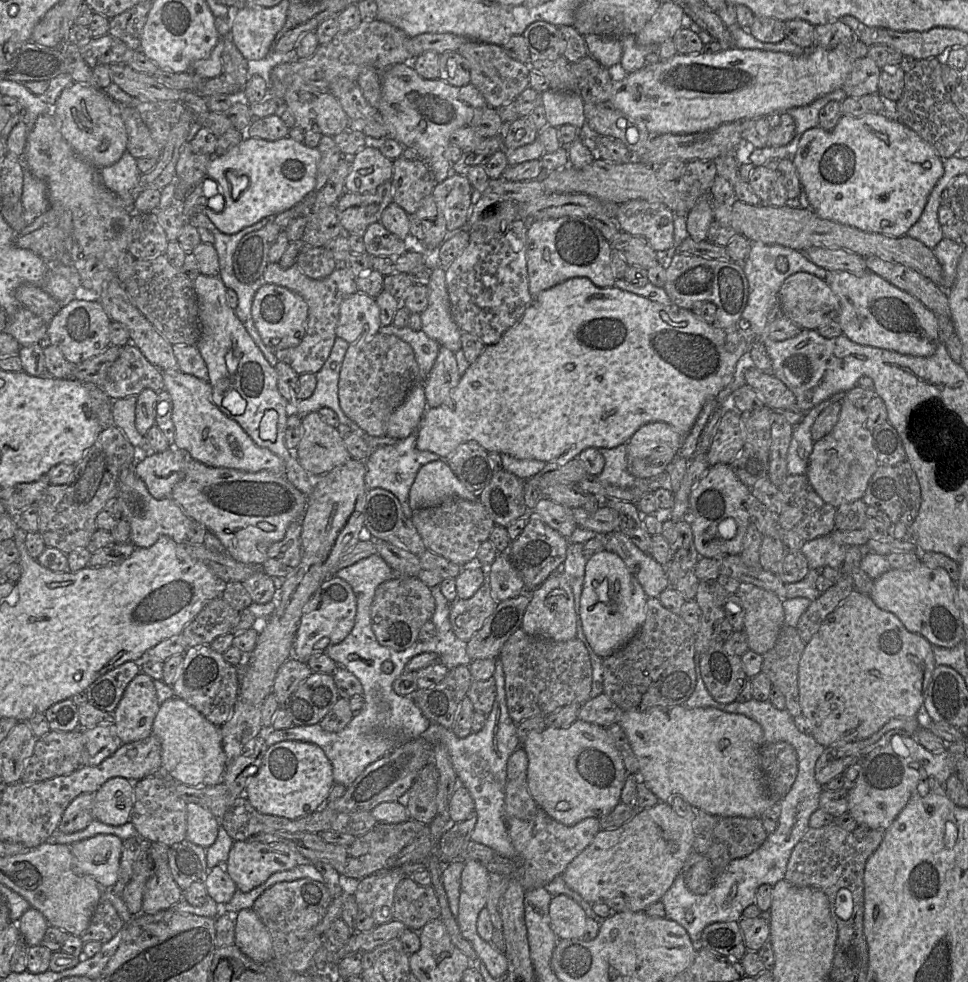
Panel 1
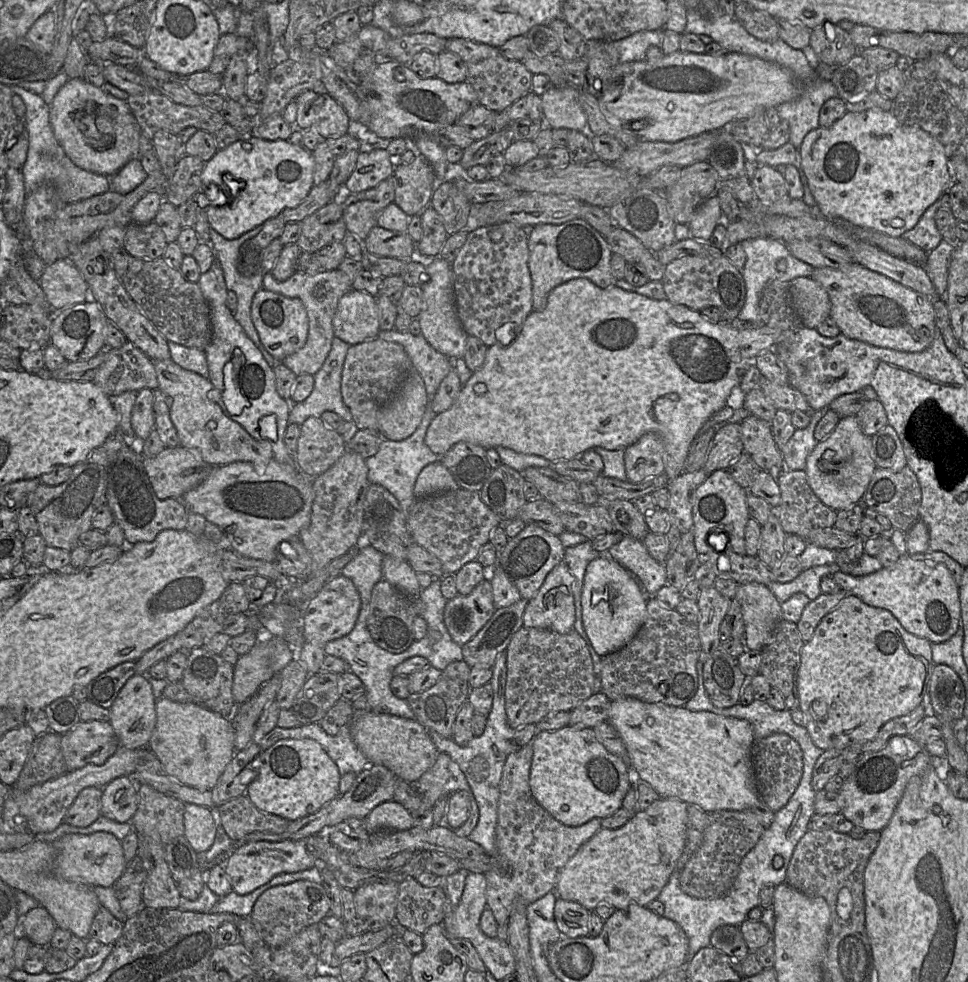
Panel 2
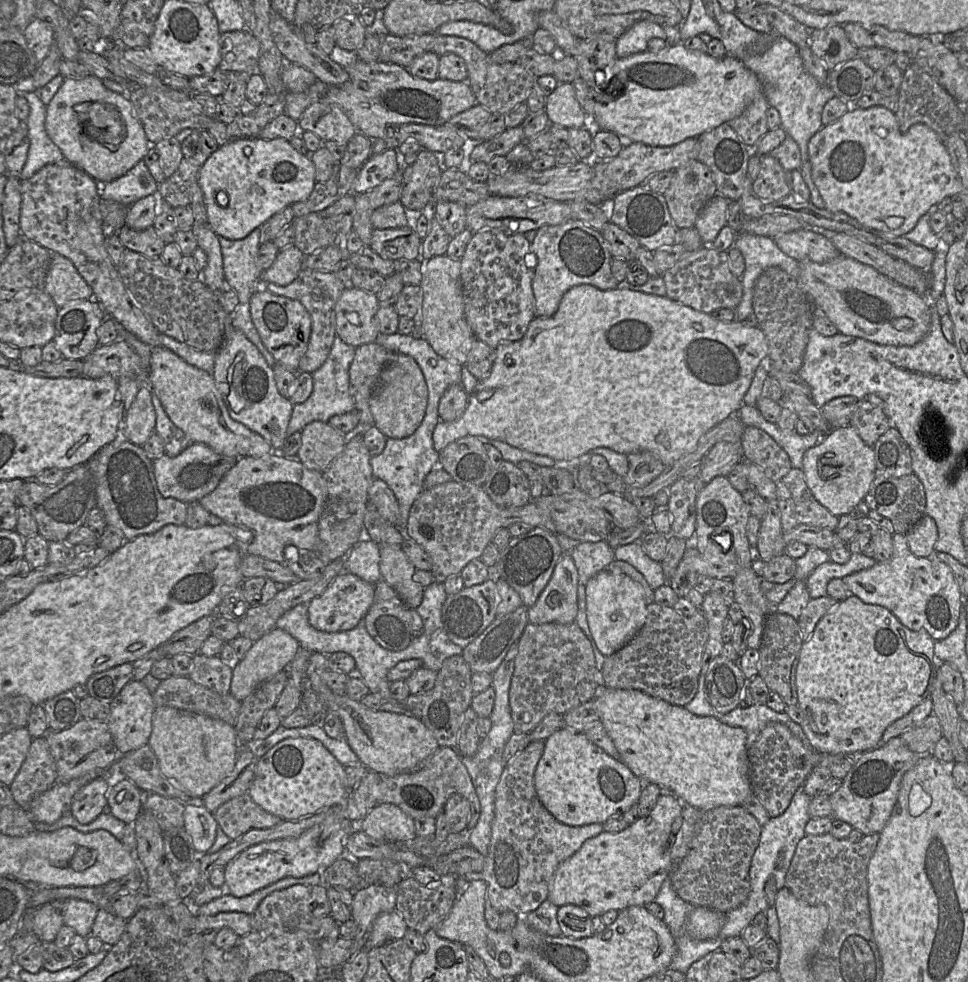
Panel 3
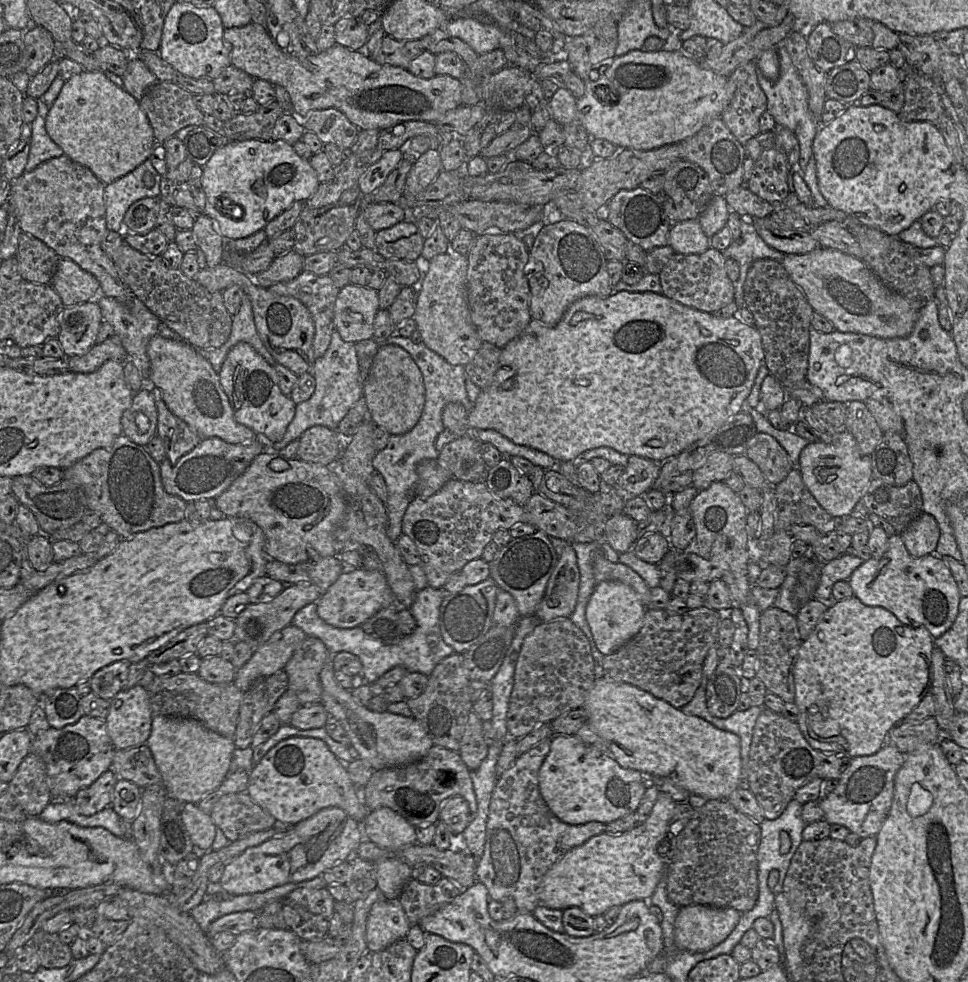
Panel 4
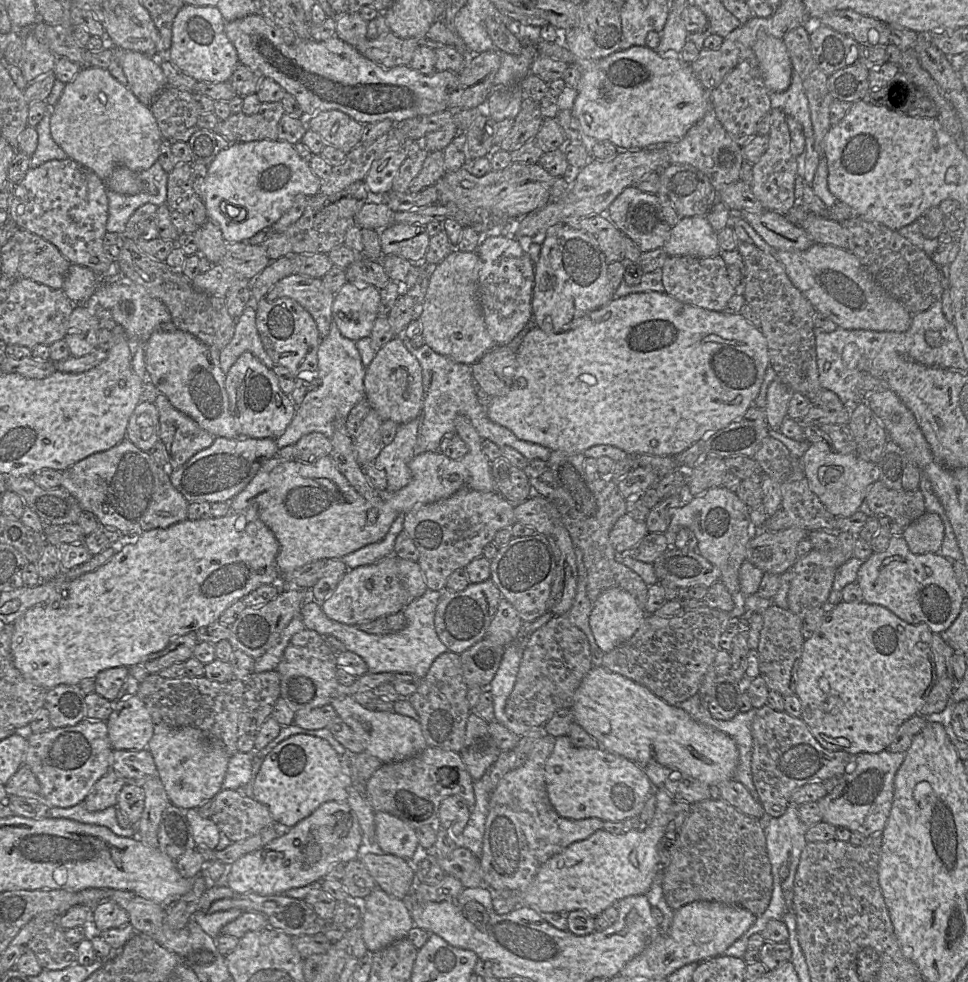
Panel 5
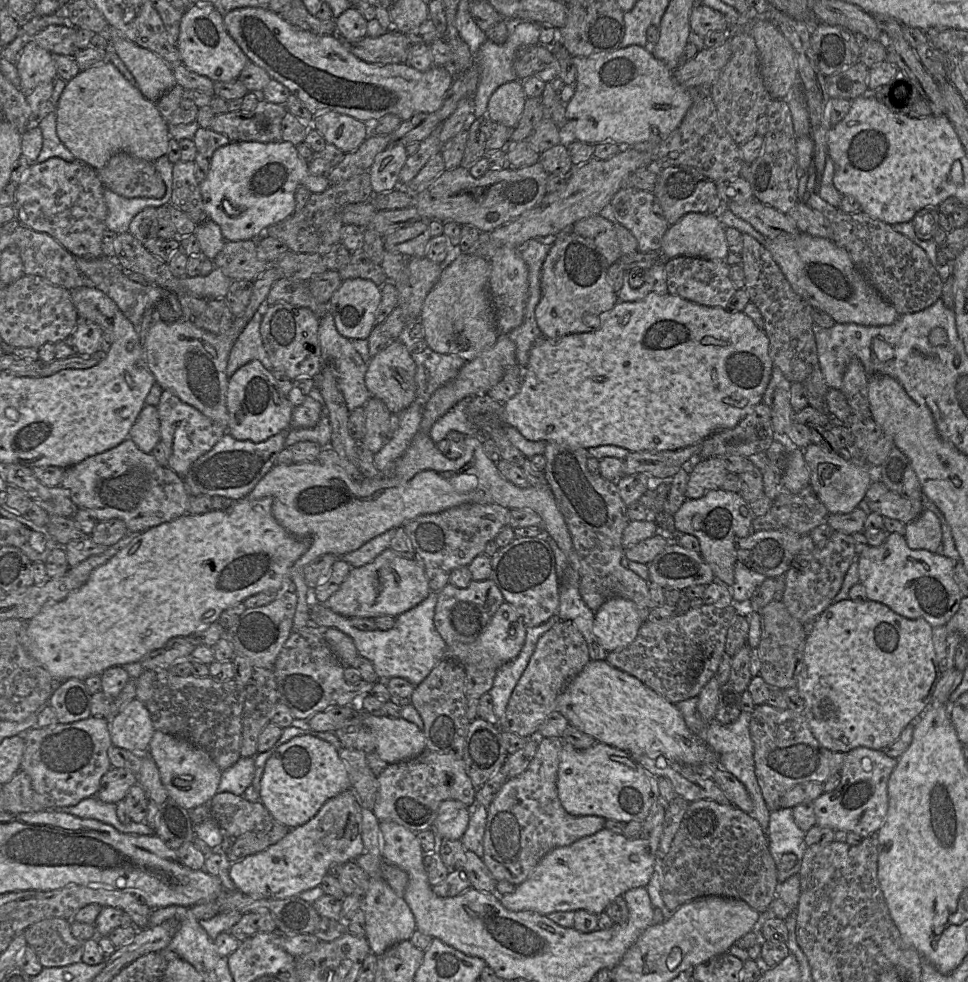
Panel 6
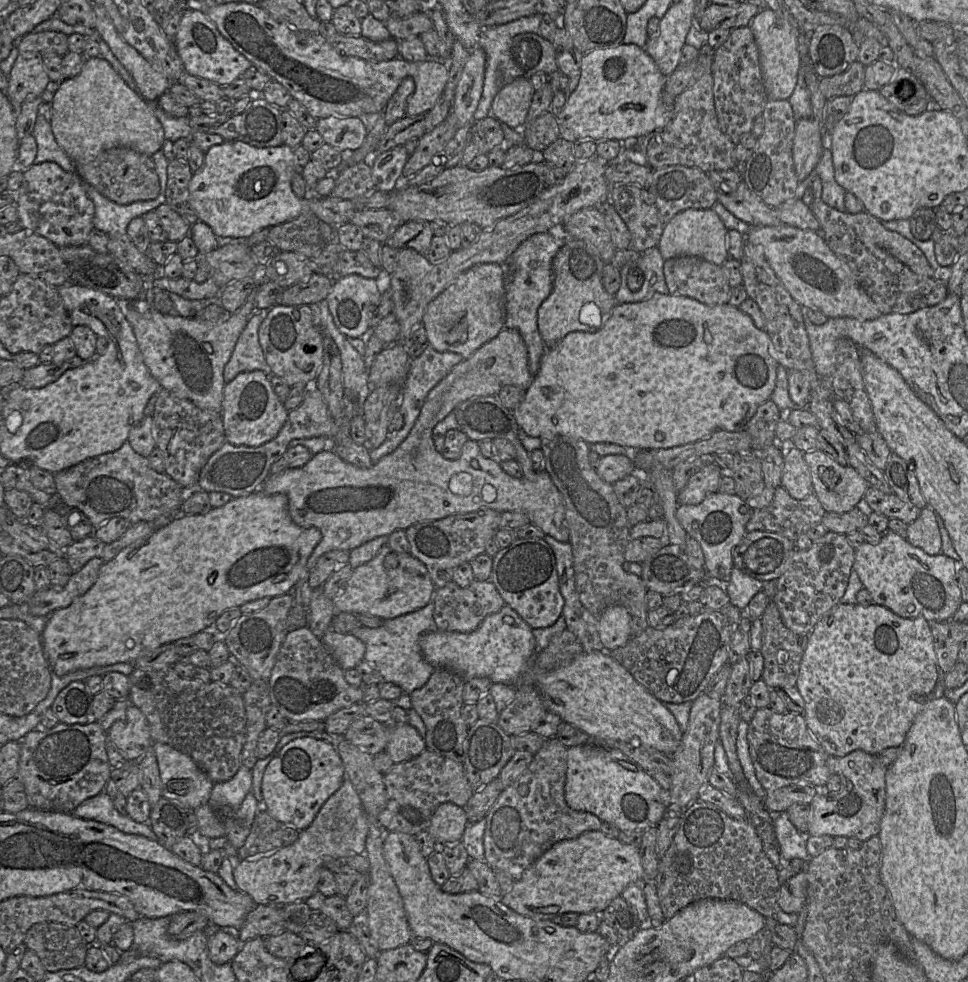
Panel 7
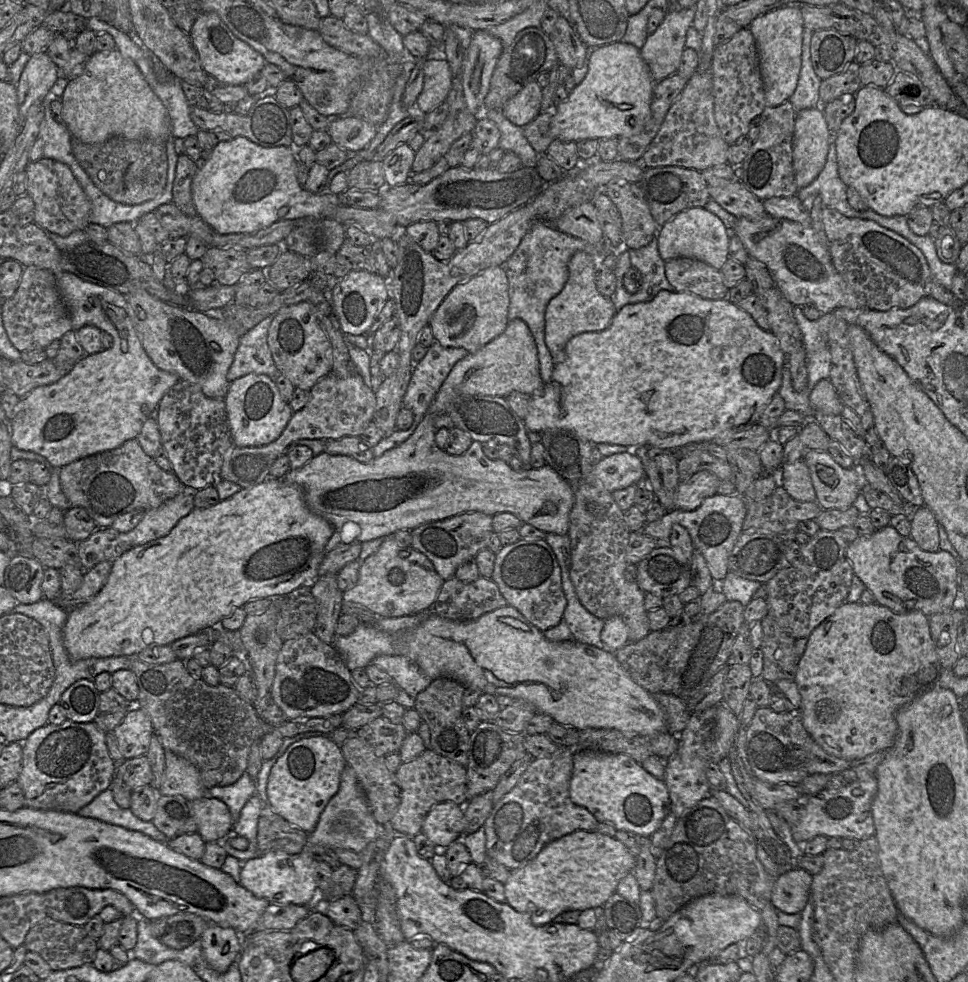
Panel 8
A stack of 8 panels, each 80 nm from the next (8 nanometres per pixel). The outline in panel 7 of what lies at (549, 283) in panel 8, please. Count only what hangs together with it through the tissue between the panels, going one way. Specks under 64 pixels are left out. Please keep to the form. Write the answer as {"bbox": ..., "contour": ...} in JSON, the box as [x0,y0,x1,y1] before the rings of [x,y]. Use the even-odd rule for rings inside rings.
{"bbox":[504,226,568,377],"contour":[[[554,226],[548,232],[531,235],[515,249],[506,263],[511,274],[506,286],[504,326],[518,330],[522,336],[528,352],[528,368],[533,377],[536,376],[545,353],[545,345],[537,325],[537,310],[553,288],[553,258],[568,240],[568,237],[552,234],[560,227],[562,226]]]}

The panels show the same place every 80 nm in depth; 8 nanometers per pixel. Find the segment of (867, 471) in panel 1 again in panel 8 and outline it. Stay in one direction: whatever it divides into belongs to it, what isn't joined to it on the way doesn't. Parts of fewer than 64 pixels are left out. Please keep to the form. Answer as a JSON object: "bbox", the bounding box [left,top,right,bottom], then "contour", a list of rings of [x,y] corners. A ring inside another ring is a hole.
{"bbox":[803,450,867,510],"contour":[[[806,450],[803,460],[823,510],[850,508],[867,483],[858,466],[843,468],[827,451]]]}

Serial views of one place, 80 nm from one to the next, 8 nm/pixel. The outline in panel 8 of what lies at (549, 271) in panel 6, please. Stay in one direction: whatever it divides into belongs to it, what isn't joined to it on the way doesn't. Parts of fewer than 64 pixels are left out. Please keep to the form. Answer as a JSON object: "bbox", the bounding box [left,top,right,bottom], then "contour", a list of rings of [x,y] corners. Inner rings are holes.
{"bbox":[545,251,617,365],"contour":[[[584,251],[576,252],[568,263],[568,279],[562,291],[553,297],[547,304],[545,310],[545,344],[550,351],[554,365],[563,362],[565,354],[565,346],[567,342],[574,336],[585,332],[600,332],[606,329],[617,310],[611,299],[601,295],[596,288],[596,275],[599,272],[599,263],[594,256]],[[594,312],[593,319],[587,319],[587,313]]]}

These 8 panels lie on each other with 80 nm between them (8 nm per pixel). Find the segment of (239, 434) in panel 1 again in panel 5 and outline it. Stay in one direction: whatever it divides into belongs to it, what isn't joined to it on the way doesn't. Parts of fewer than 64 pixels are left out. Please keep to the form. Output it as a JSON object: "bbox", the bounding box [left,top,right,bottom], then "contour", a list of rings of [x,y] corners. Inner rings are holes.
{"bbox":[145,329,241,439],"contour":[[[179,329],[174,332],[157,330],[147,343],[145,368],[151,382],[176,409],[215,436],[237,439],[241,436],[229,410],[225,374],[219,362],[220,351]]]}

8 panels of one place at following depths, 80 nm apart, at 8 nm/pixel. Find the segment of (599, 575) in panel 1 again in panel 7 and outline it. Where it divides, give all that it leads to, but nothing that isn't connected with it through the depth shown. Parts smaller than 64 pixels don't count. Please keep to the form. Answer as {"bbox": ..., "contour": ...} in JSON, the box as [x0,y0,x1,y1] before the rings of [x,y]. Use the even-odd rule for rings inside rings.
{"bbox":[599,606,632,650],"contour":[[[624,606],[605,609],[599,616],[599,637],[609,650],[624,646],[632,637],[631,615]]]}

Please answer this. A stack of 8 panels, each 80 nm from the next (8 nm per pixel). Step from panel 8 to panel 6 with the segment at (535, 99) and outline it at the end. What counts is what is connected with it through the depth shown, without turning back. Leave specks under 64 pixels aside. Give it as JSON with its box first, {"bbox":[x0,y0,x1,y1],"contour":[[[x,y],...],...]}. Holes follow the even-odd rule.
{"bbox":[487,80,527,129],"contour":[[[519,80],[501,85],[492,94],[487,116],[497,123],[514,129],[523,113],[527,96]]]}

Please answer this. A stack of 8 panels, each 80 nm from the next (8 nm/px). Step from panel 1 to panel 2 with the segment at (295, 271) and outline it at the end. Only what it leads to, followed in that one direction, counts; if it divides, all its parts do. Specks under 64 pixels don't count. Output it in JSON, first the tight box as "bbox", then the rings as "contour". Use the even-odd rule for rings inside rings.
{"bbox":[263,269,352,376],"contour":[[[339,269],[322,271],[315,275],[309,275],[297,270],[285,281],[276,280],[271,272],[266,272],[263,276],[263,288],[281,294],[289,298],[299,298],[305,306],[309,329],[305,345],[297,352],[287,356],[282,363],[294,372],[296,376],[302,374],[313,375],[322,367],[327,358],[332,341],[335,337],[333,329],[333,318],[336,313],[340,299],[348,293],[352,287],[351,280]]]}

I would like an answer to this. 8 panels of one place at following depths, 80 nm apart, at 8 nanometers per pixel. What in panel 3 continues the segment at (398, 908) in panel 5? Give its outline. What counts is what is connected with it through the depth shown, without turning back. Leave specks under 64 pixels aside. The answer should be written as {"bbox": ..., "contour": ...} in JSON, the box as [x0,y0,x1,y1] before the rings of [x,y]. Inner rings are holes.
{"bbox":[365,910,407,950],"contour":[[[396,910],[381,913],[373,922],[365,949],[369,950],[387,942],[401,939],[404,937],[407,928],[405,921]]]}

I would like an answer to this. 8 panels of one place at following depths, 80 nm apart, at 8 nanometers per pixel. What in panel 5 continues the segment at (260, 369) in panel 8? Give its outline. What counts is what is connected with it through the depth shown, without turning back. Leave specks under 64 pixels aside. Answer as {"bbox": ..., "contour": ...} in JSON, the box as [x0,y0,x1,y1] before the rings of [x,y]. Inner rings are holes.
{"bbox":[219,294,273,375],"contour":[[[252,294],[250,303],[237,318],[231,341],[220,351],[219,362],[226,375],[243,352],[251,352],[266,367],[273,370],[273,361],[263,347],[256,325],[256,308]]]}

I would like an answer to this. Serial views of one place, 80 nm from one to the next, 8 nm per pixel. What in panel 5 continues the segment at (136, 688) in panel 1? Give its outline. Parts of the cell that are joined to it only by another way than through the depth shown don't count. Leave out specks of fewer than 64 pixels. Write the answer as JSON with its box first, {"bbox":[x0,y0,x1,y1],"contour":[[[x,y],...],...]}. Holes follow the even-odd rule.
{"bbox":[106,695,154,750],"contour":[[[138,695],[115,700],[106,723],[115,750],[146,749],[154,732],[151,715]]]}

